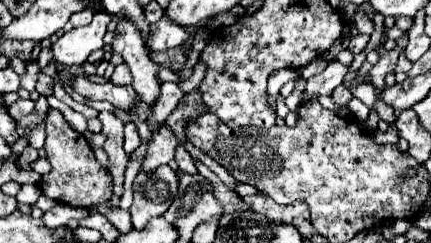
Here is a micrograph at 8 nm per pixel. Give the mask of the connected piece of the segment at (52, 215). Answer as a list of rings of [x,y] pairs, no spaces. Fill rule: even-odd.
[[[57,203],[51,211],[47,211],[43,215],[43,221],[49,225],[49,227],[61,227],[61,225],[67,225],[67,221],[71,219],[85,219],[87,215],[91,215],[93,211],[85,209],[85,215],[83,215],[83,209],[75,209],[75,207],[67,207],[67,205],[61,205]]]

